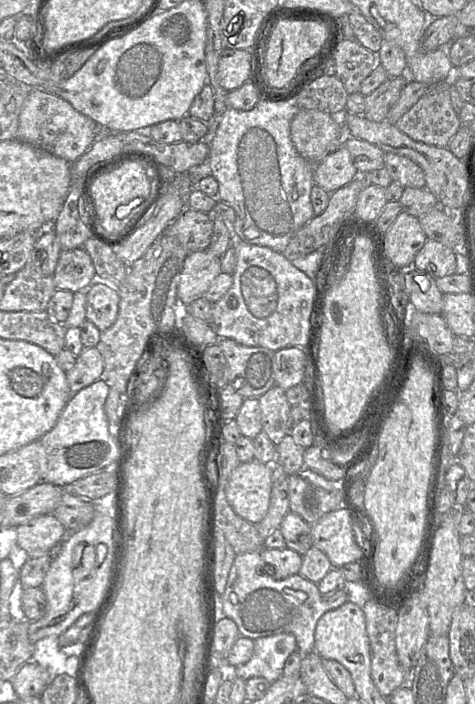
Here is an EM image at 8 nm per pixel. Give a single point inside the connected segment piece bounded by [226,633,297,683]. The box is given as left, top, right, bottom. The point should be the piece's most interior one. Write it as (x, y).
(269, 653)

